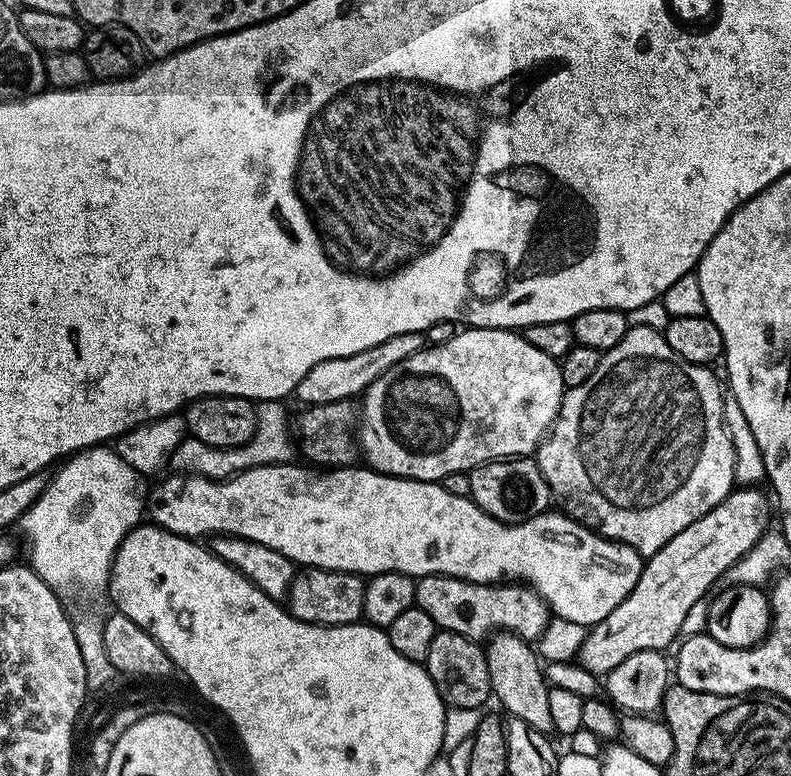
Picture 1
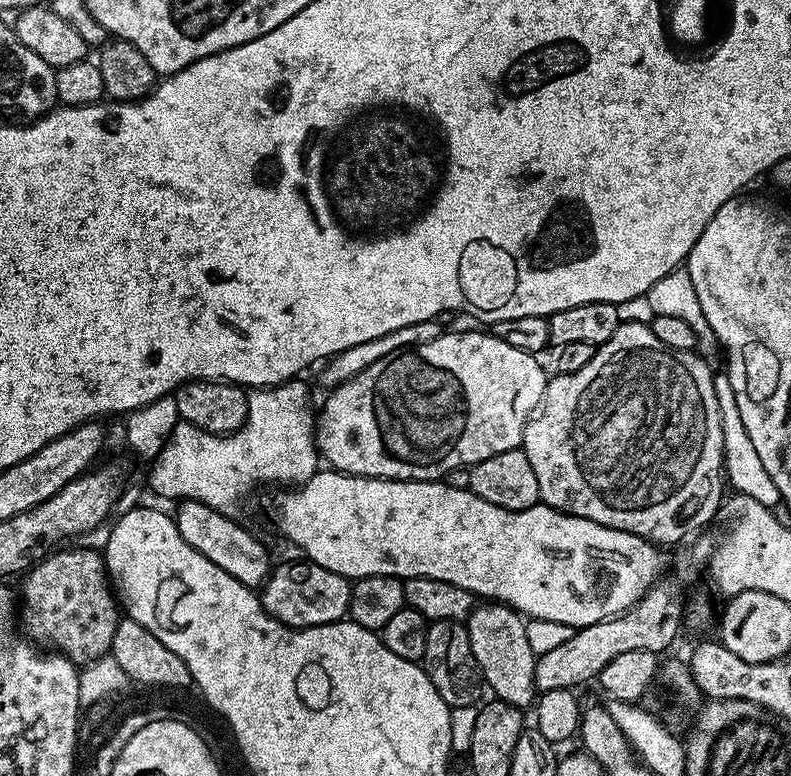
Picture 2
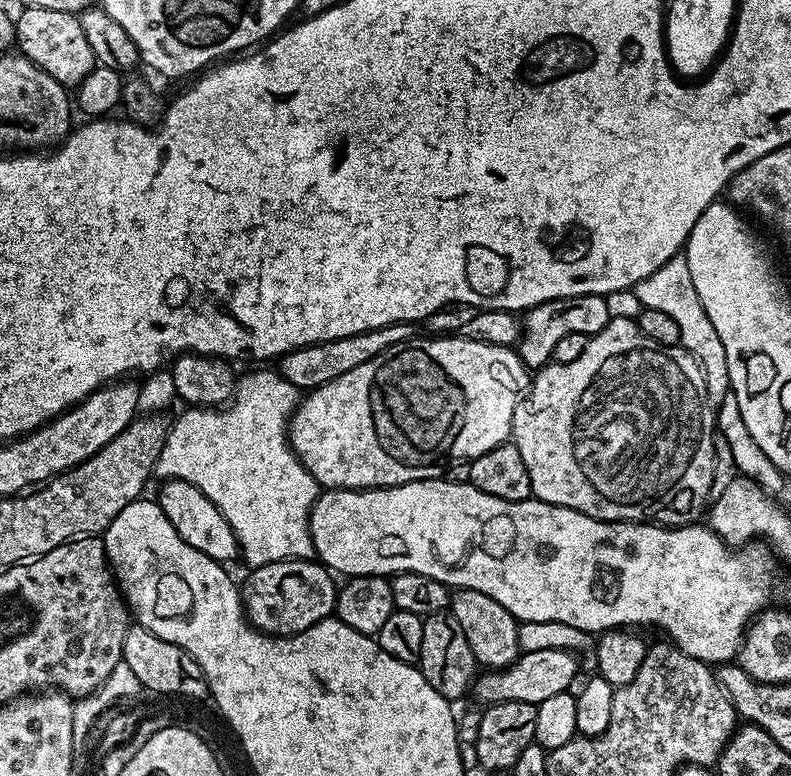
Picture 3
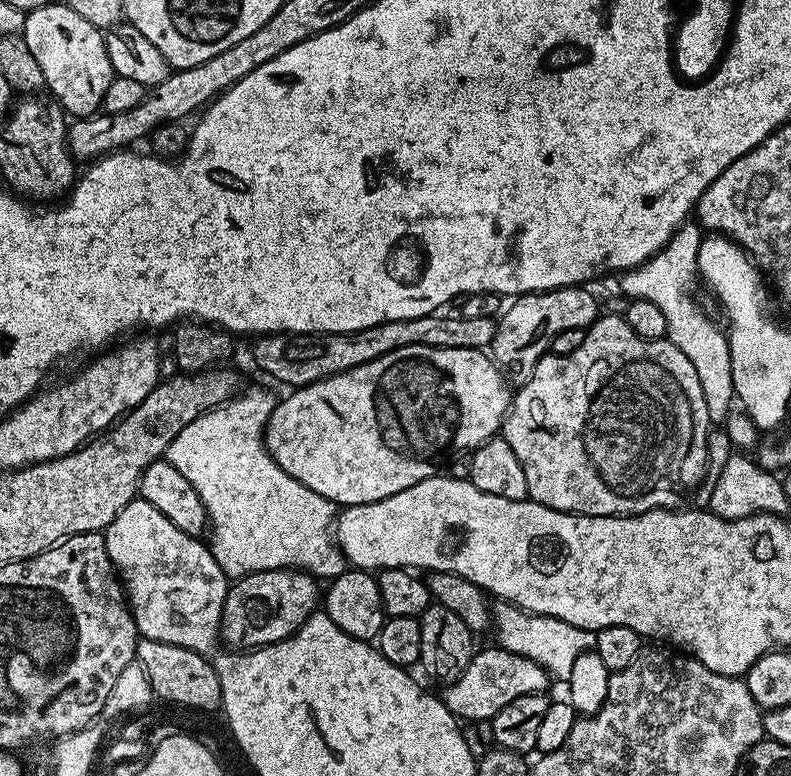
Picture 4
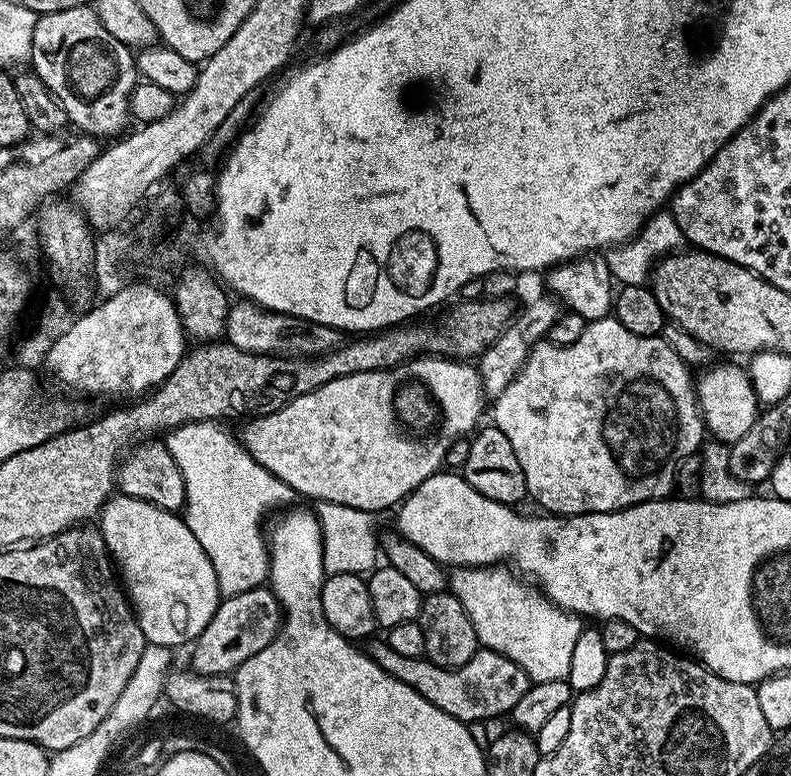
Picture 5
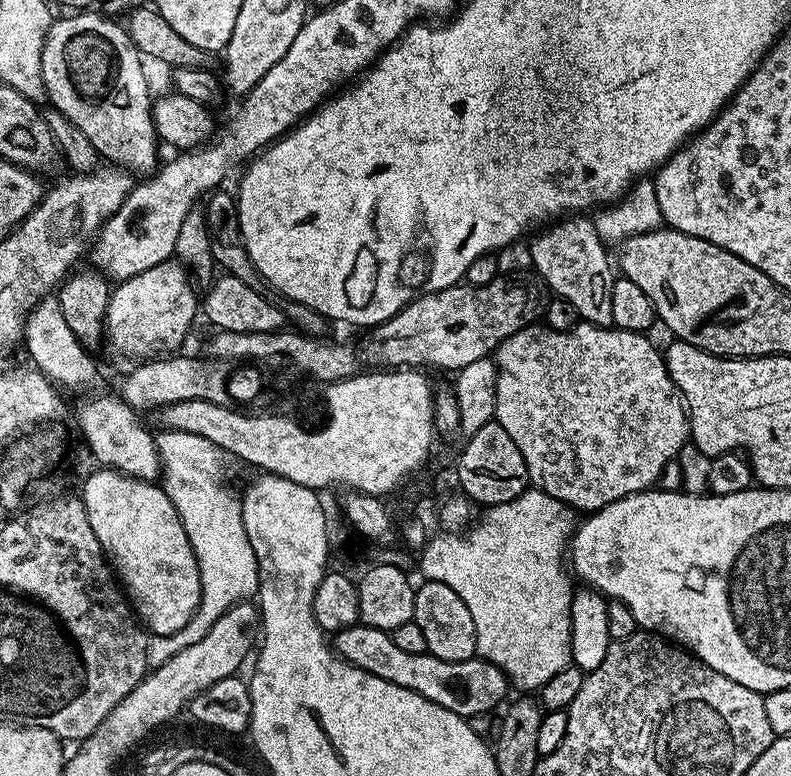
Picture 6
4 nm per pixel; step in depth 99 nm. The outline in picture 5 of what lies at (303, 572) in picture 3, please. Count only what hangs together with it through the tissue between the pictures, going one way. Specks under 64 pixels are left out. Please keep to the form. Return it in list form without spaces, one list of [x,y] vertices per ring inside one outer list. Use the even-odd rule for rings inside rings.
[[[261,586],[242,594],[224,596],[206,630],[202,630],[202,634],[191,645],[191,671],[201,672],[203,676],[227,676],[235,673],[236,668],[246,662],[246,658],[254,658],[258,650],[266,650],[266,646],[270,646],[270,642],[280,632],[281,623],[280,604],[271,587]]]

